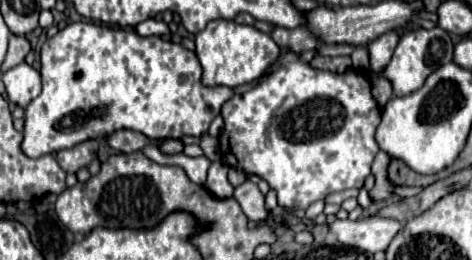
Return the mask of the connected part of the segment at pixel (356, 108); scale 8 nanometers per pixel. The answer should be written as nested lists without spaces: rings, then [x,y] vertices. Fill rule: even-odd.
[[[282,50],[280,60],[274,66],[270,66],[268,78],[262,84],[258,84],[256,88],[244,92],[244,94],[230,98],[222,108],[222,118],[224,118],[224,128],[220,132],[220,148],[222,148],[224,162],[228,162],[228,166],[232,166],[232,168],[244,170],[246,174],[254,174],[254,176],[266,180],[278,196],[278,206],[282,206],[286,212],[294,212],[300,208],[306,210],[310,204],[314,204],[316,200],[322,200],[326,194],[332,194],[332,192],[342,192],[346,188],[362,188],[364,178],[370,174],[372,160],[374,160],[376,152],[380,150],[374,140],[374,130],[380,124],[380,108],[370,94],[370,82],[366,80],[364,72],[348,70],[346,74],[334,74],[334,72],[326,72],[326,70],[316,70],[316,68],[310,68],[306,62],[302,62],[298,58],[298,54],[294,54],[290,50],[288,52]]]

